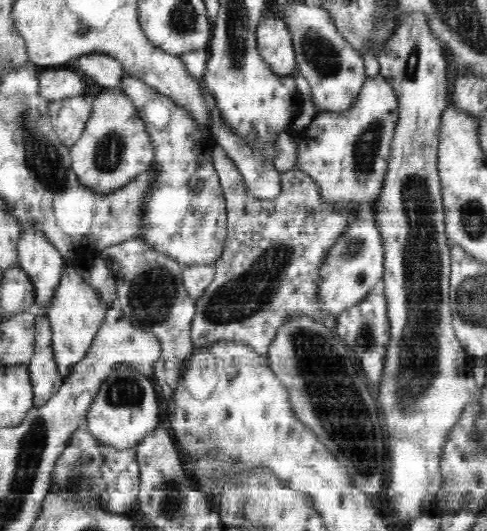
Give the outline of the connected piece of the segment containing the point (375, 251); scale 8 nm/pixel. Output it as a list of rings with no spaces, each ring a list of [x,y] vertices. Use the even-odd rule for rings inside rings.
[[[361,218],[354,220],[352,224],[347,224],[344,233],[334,243],[333,247],[326,253],[326,260],[322,263],[321,281],[318,283],[318,292],[322,297],[323,318],[326,315],[340,315],[342,311],[358,305],[366,294],[372,292],[375,285],[383,279],[385,273],[385,245],[382,240],[381,229],[378,228],[374,219]]]

